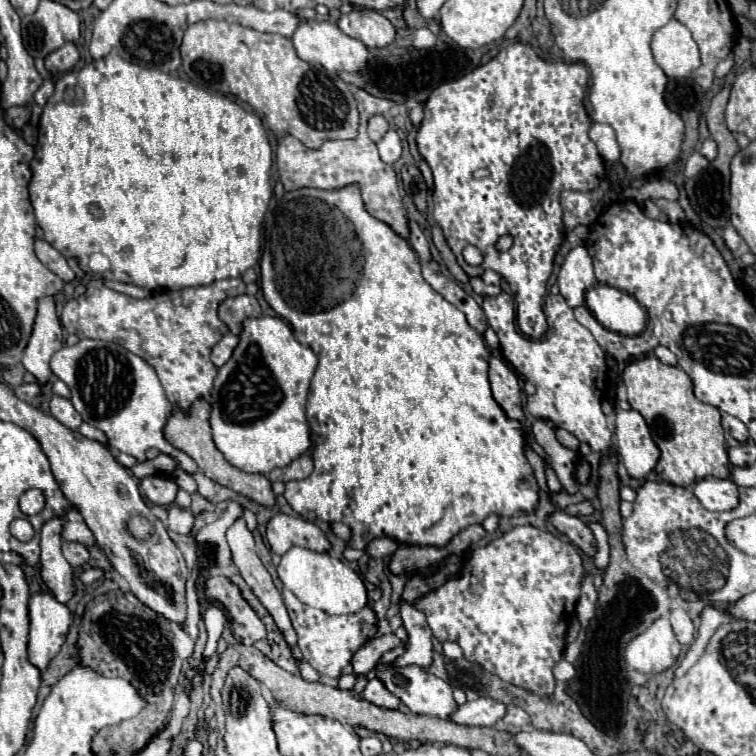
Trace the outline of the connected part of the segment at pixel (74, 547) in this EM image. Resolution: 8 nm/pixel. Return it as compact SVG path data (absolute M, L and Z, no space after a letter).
M68 540L62 542L62 554L64 554L64 558L68 560L68 564L74 566L74 568L84 566L84 564L88 562L88 558L90 558L86 546L82 546L82 544L78 544L78 542L68 542Z

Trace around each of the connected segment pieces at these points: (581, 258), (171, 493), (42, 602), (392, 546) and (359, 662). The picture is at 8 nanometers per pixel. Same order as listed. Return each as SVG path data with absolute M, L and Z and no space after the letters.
M576 246L568 252L562 268L558 274L558 288L560 294L566 298L566 302L576 308L584 304L588 288L592 288L596 282L592 258L586 250L586 246Z
M148 476L144 478L140 488L144 488L144 494L152 504L160 504L160 506L172 504L178 490L174 480L168 476Z
M36 592L30 596L30 636L28 656L34 666L46 670L48 662L60 652L72 614L66 604L58 602L52 592Z
M376 538L366 546L366 552L372 558L386 558L398 550L398 542L394 538Z
M384 634L384 636L380 636L380 638L374 638L374 640L366 642L366 644L354 654L354 658L352 658L354 674L366 674L366 672L370 672L370 670L378 664L378 660L380 660L380 656L382 656L384 652L394 650L396 646L402 646L402 644L404 644L404 642L402 642L396 634Z

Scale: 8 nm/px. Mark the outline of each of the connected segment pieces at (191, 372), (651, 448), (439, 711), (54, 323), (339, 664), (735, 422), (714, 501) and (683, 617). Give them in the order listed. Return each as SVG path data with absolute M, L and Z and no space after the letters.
M92 278L80 298L68 300L62 310L62 326L78 338L116 342L144 358L158 374L162 388L174 410L188 412L192 402L212 392L218 368L210 360L212 348L228 332L218 318L218 306L226 298L244 294L242 278L228 278L210 286L184 288L180 292L158 292L136 300L104 286L102 278Z
M636 410L616 412L616 450L626 464L632 478L646 478L658 462L658 446L654 444L650 430Z
M378 666L378 678L384 680L386 688L398 696L412 714L426 714L438 718L450 718L456 712L458 704L452 698L452 688L442 678L424 672L420 666L406 666L406 668L392 668L392 666Z
M44 296L38 302L34 330L22 354L24 368L38 378L38 384L48 382L48 378L52 376L48 362L52 354L58 352L58 348L62 346L64 346L64 338L62 338L60 320L56 316L54 296Z
M286 588L282 590L282 596L284 596L284 604L288 608L292 626L298 634L298 648L302 652L302 658L324 676L338 678L342 668L350 662L350 656L364 644L364 638L368 638L376 632L376 616L370 606L366 606L366 608L362 608L362 612L356 612L350 616L330 616L322 610L302 604Z
M726 416L726 418L722 418L722 426L724 426L724 430L726 430L732 438L736 438L738 442L746 442L746 440L748 440L748 430L746 430L746 426L744 426L738 418Z
M706 478L694 484L694 494L706 510L726 512L738 506L738 486L732 480Z
M676 608L670 612L670 622L672 622L672 628L674 628L678 642L690 644L692 636L694 636L694 626L692 626L692 620L688 618L688 614L682 608Z

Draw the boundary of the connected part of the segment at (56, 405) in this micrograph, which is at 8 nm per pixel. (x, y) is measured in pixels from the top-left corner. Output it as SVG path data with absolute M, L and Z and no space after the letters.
M56 394L50 398L50 414L70 430L78 430L78 426L82 424L82 416L78 416L70 400Z

